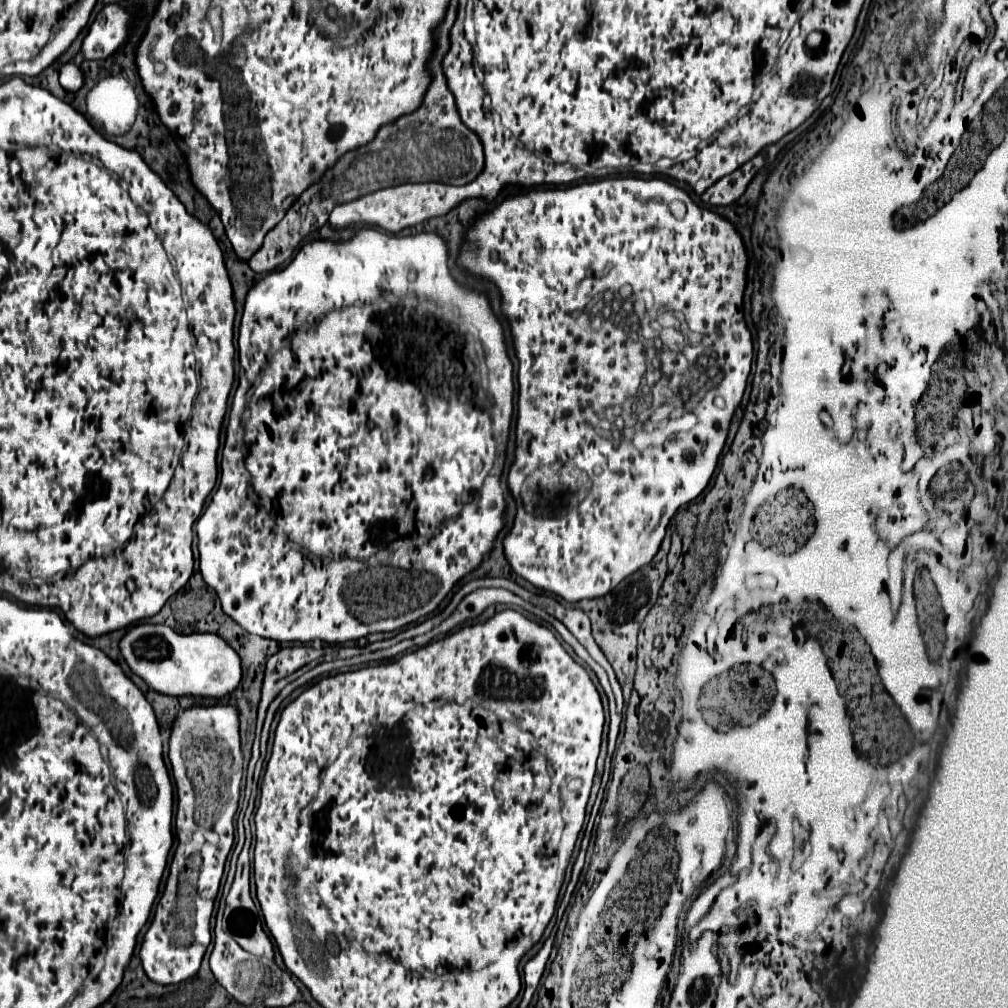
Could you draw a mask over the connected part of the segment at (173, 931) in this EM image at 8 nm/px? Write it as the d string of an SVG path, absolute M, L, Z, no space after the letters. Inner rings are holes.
M213 706L213 708L191 708L179 712L173 724L169 740L169 760L173 768L173 778L177 786L177 850L171 862L171 872L167 878L165 892L155 908L155 918L141 944L141 964L145 974L157 984L177 984L197 974L203 954L211 942L211 912L213 902L219 892L219 882L223 876L227 854L233 846L233 816L237 812L237 802L241 796L243 778L243 754L239 746L239 720L237 708L233 706Z

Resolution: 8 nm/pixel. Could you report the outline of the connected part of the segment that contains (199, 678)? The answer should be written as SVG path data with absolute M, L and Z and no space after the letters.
M137 624L119 644L131 672L141 676L155 692L167 696L223 698L241 682L239 654L217 634L177 634L163 624Z

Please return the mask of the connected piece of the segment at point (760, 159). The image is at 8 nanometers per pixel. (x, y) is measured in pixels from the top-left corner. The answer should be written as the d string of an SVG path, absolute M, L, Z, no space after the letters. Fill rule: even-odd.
M759 154L753 160L749 160L745 166L737 168L733 174L727 174L725 178L721 178L719 182L715 182L709 190L703 192L703 202L713 204L713 206L727 206L731 202L735 202L751 184L751 180L755 178L755 174L767 164L765 156Z

